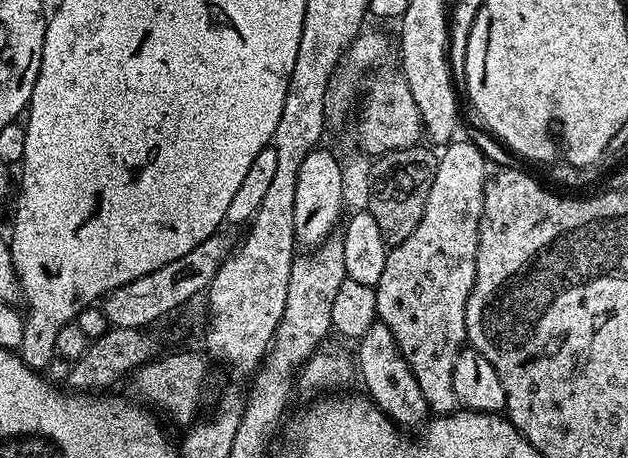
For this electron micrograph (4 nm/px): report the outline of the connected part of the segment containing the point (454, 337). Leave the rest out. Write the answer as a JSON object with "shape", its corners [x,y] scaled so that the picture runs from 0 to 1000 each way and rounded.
{"shape":[[[748,306],[729,308],[718,308],[705,325],[712,328],[696,338],[697,365],[688,410],[682,417],[682,445],[675,445],[675,472],[669,472],[669,489],[662,489],[662,507],[656,507],[650,524],[616,544],[611,596],[596,627],[602,701],[624,725],[624,734],[631,734],[637,769],[643,769],[643,786],[650,786],[650,803],[656,803],[656,821],[662,821],[669,856],[675,856],[680,889],[697,908],[720,904],[729,886],[720,843],[720,803],[726,803],[726,777],[745,747],[742,666],[758,611],[761,509],[771,454],[771,410],[777,395],[772,338]]]}

